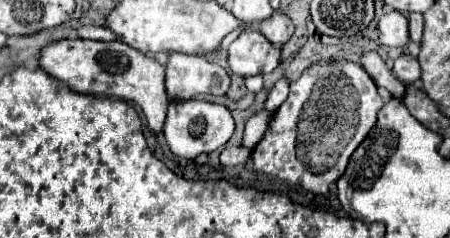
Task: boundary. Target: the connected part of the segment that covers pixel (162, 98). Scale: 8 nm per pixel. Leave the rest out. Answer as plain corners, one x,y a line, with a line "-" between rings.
62,39
46,45
40,51
40,65
46,73
60,79
74,91
84,91
90,95
108,95
138,105
152,131
162,131
166,107
170,97
164,87
164,65
152,57
122,45
120,41
88,41
88,39

